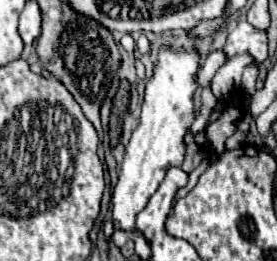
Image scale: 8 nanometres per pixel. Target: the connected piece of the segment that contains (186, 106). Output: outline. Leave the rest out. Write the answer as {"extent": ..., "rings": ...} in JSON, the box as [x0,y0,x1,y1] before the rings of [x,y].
{"extent":[113,46,201,232],"rings":[[[159,46],[155,54],[153,76],[145,84],[145,98],[141,106],[141,120],[131,140],[125,148],[123,164],[119,170],[119,180],[113,188],[113,226],[117,230],[131,232],[135,226],[135,216],[141,212],[149,198],[159,188],[165,178],[167,168],[173,164],[183,164],[185,158],[185,134],[195,120],[193,94],[199,88],[197,70],[201,66],[201,54],[197,46],[189,50],[175,50],[171,46]]]}

